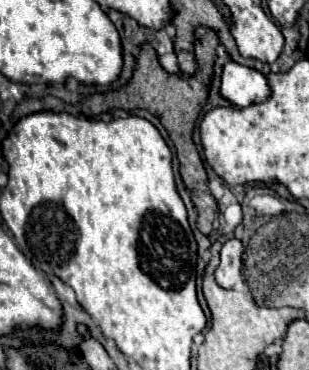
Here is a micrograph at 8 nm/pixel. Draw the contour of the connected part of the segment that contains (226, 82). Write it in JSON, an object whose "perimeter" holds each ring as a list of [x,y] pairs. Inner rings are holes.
{"perimeter":[[[225,63],[221,73],[219,93],[235,107],[249,107],[253,103],[261,103],[269,99],[267,77],[259,71],[239,65],[239,63]]]}

